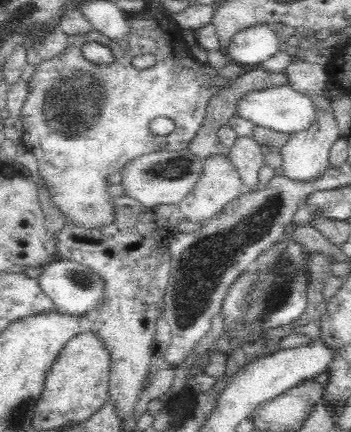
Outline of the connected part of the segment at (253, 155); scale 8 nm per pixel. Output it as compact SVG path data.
M237 136L230 147L229 160L239 173L243 192L253 193L259 187L259 171L264 167L264 156L252 136Z

